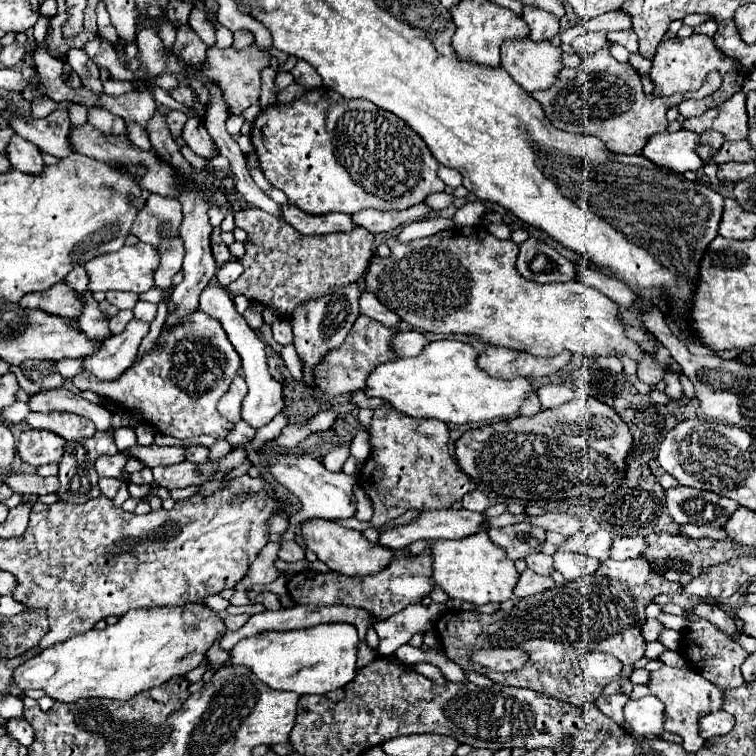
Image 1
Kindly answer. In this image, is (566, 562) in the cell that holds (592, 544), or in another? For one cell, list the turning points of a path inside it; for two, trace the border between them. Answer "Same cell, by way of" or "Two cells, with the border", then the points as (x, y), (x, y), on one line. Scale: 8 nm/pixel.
Two cells, with the border (557, 551), (561, 553), (573, 552), (576, 554), (585, 554), (586, 556), (601, 561)

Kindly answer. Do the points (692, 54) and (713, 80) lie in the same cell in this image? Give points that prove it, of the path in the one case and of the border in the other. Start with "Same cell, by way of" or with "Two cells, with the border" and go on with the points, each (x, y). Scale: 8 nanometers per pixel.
Two cells, with the border (673, 94), (699, 90), (706, 76), (711, 71), (718, 71), (720, 73), (723, 82), (717, 92), (704, 99), (684, 100), (681, 103)

